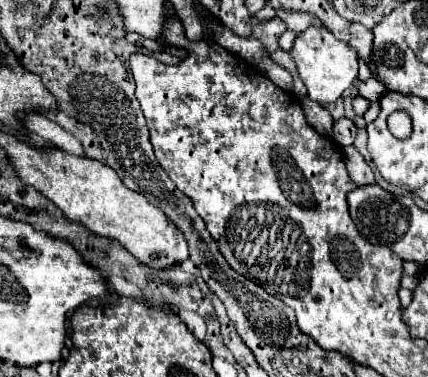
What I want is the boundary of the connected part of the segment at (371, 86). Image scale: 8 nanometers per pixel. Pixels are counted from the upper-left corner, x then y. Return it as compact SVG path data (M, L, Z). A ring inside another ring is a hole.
M368 79L368 81L364 81L364 83L356 83L358 85L358 93L362 95L362 97L366 97L366 99L370 99L370 101L378 101L382 95L384 95L384 87L376 81L376 79Z

